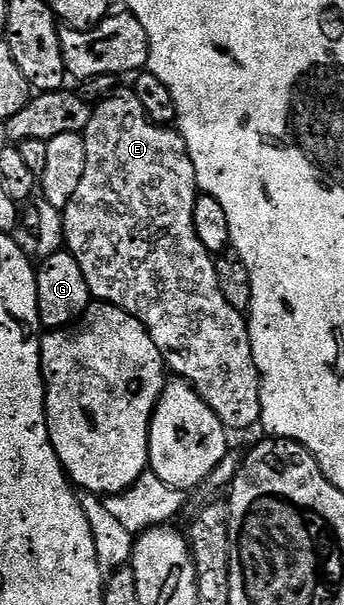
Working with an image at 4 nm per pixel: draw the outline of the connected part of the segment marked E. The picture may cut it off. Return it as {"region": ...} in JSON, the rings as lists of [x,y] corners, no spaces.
{"region":[[[116,88],[110,97],[104,97],[92,108],[89,123],[82,131],[85,143],[85,175],[81,175],[81,183],[77,187],[73,199],[62,209],[64,221],[64,241],[66,252],[77,259],[81,272],[85,274],[85,283],[89,283],[89,291],[96,302],[115,305],[129,315],[133,315],[149,331],[153,343],[157,343],[157,351],[161,351],[163,364],[176,378],[188,381],[195,390],[209,403],[209,407],[226,425],[228,430],[251,429],[260,424],[261,391],[259,390],[259,372],[253,359],[251,333],[247,330],[247,317],[239,313],[229,303],[225,303],[225,295],[221,295],[221,287],[217,283],[215,257],[203,246],[201,239],[197,239],[197,231],[193,227],[193,207],[197,196],[193,159],[187,150],[185,139],[171,127],[164,127],[150,121],[145,115],[145,107],[137,99],[134,88]]]}

